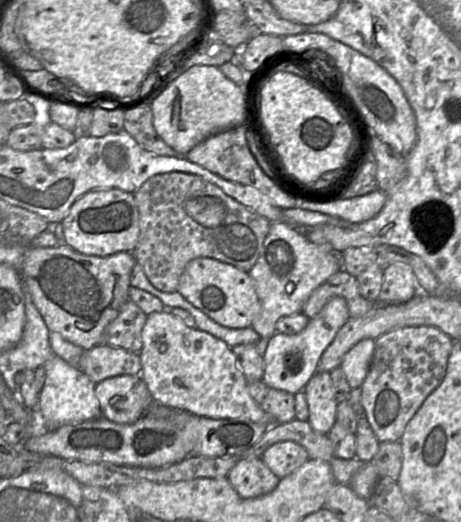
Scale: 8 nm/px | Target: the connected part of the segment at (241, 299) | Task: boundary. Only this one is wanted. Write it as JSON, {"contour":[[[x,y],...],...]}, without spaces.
{"contour":[[[199,257],[191,260],[179,279],[177,291],[193,306],[227,328],[251,327],[261,310],[250,274],[213,258]]]}

